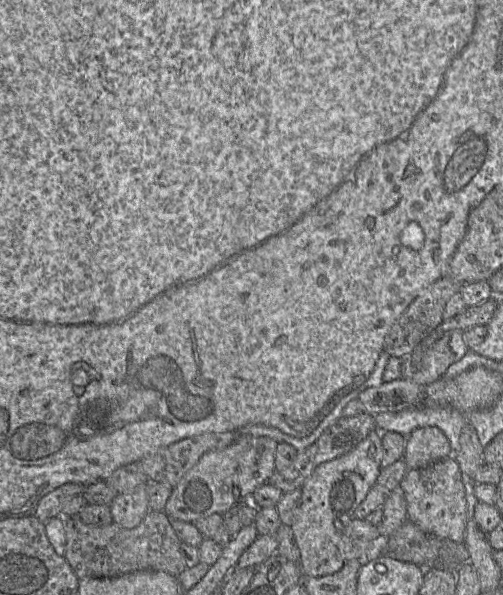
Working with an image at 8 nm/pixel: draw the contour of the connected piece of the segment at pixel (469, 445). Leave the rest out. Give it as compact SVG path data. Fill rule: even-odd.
M466 424L459 437L460 449L453 453L461 473L473 479L483 460L483 446L479 442L476 430L471 424Z

